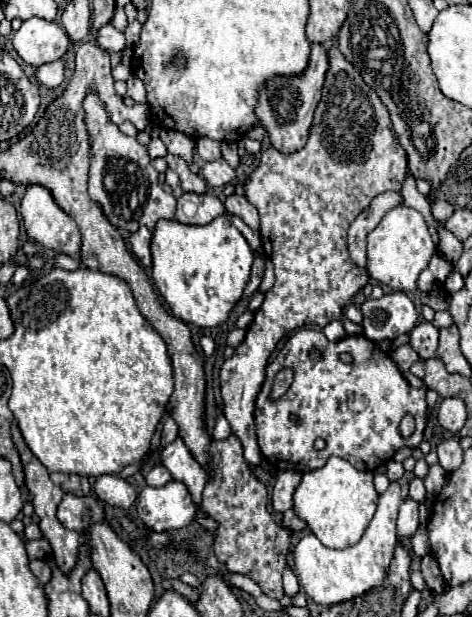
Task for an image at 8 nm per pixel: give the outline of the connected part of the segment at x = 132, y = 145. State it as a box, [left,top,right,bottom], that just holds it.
[82,88,176,232]

